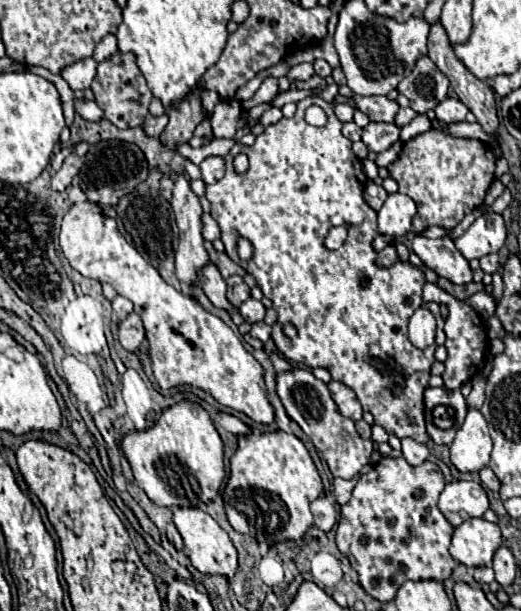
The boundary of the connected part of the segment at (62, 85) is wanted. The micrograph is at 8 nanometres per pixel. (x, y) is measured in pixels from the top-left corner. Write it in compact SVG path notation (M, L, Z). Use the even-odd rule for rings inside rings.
M29 67L29 71L39 73L41 77L45 77L45 79L49 79L49 81L55 83L55 87L57 87L57 91L59 91L59 97L61 97L61 105L63 105L63 113L65 113L65 123L67 123L67 127L71 127L71 125L73 125L73 115L75 115L75 111L73 111L73 91L69 89L69 85L61 79L61 75L53 75L53 73L49 73L47 69Z

